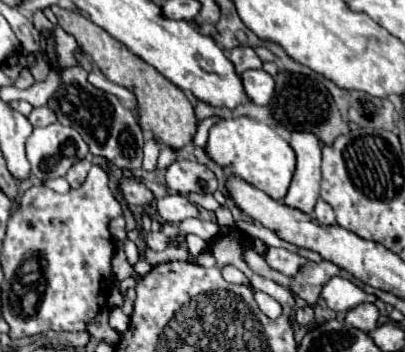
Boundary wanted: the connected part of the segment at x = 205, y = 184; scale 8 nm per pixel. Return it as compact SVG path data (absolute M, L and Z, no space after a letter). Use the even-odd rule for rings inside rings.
M181 158L167 168L167 186L183 196L189 192L213 194L217 190L217 178L207 166Z

